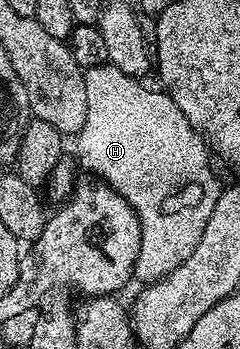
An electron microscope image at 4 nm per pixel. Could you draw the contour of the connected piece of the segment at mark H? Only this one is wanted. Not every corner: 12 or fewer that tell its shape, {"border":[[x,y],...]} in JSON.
{"border":[[86,68],[89,171],[137,212],[133,275],[195,250],[219,185],[168,92]]}

